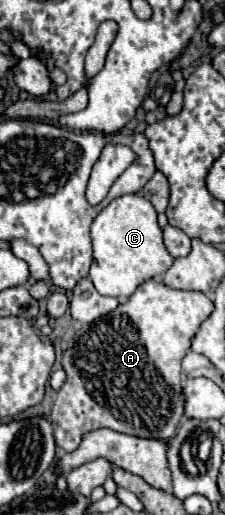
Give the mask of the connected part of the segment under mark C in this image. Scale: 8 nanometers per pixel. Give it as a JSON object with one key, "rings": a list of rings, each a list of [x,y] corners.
{"rings":[[[138,193],[116,197],[98,213],[92,223],[92,245],[94,261],[90,267],[90,281],[98,293],[110,297],[130,297],[140,283],[146,279],[160,279],[174,263],[174,257],[162,241],[156,209]]]}

